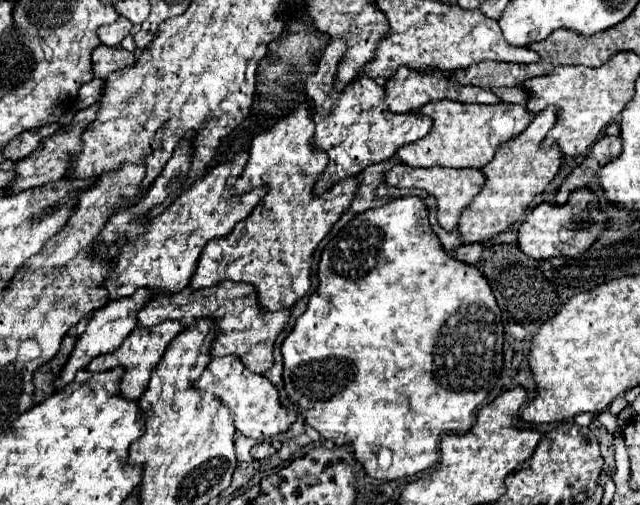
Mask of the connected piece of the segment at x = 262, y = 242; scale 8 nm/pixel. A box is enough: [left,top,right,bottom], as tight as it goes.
[191,100,359,310]

